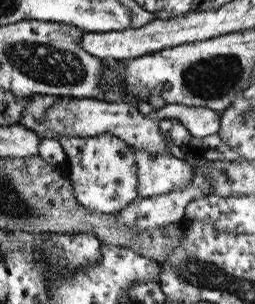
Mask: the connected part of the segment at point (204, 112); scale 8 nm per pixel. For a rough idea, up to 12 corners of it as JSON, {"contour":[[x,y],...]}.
{"contour":[[166,104],[148,118],[179,120],[192,136],[219,131],[221,115],[203,106]]}

